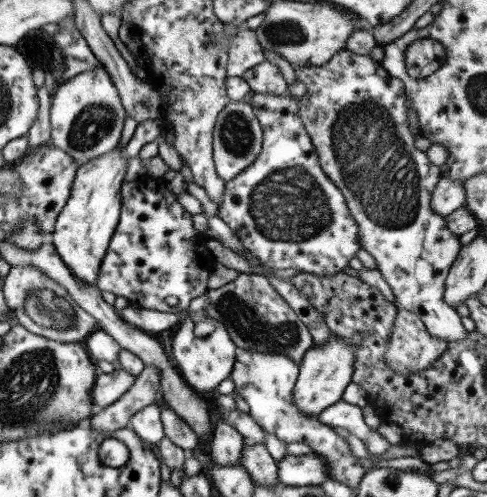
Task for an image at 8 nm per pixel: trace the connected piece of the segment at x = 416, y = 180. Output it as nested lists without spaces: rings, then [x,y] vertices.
[[[342,49],[339,53],[332,56],[328,62],[318,67],[298,67],[294,72],[295,80],[306,86],[306,92],[302,100],[299,101],[299,114],[308,132],[308,136],[310,136],[312,140],[312,145],[318,155],[320,166],[322,166],[323,171],[329,176],[329,179],[343,192],[350,216],[358,223],[363,248],[375,258],[378,270],[394,291],[395,300],[400,304],[400,307],[408,309],[420,316],[427,331],[432,336],[446,340],[448,344],[450,342],[456,342],[456,340],[464,340],[469,335],[469,332],[464,329],[464,325],[462,325],[460,321],[461,317],[456,313],[456,309],[443,299],[446,277],[448,276],[450,267],[458,258],[462,244],[459,241],[459,237],[456,237],[447,227],[446,219],[440,215],[436,215],[436,213],[432,211],[432,207],[430,207],[430,200],[432,200],[431,194],[442,177],[443,168],[430,163],[426,153],[416,149],[415,138],[410,132],[410,123],[408,122],[408,110],[405,104],[407,97],[404,84],[394,76],[390,77],[388,71],[382,67],[381,62],[375,61],[369,54],[358,54],[348,49]]]

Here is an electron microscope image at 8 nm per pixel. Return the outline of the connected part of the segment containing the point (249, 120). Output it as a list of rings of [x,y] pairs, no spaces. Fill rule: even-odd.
[[[234,101],[220,111],[213,131],[213,159],[218,176],[226,183],[248,168],[262,149],[263,132],[252,106]]]

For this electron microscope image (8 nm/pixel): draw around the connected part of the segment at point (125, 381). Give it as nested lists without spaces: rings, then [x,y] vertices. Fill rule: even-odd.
[[[116,368],[113,372],[98,371],[92,389],[93,408],[102,410],[115,403],[133,384],[135,376],[124,368]]]

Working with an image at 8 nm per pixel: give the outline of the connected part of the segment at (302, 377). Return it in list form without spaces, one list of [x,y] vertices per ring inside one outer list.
[[[331,332],[328,342],[320,348],[310,348],[299,364],[299,375],[293,390],[293,401],[301,413],[317,417],[328,406],[336,404],[343,397],[345,388],[354,374],[355,354],[352,344]]]

